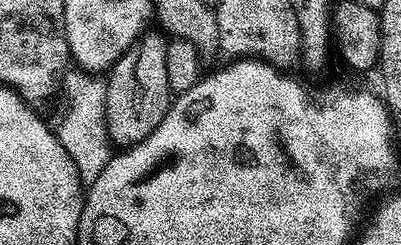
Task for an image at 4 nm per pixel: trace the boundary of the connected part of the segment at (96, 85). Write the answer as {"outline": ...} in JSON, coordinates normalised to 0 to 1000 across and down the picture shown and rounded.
{"outline":[[[187,273],[157,310],[152,396],[167,408],[167,433],[142,506],[147,580],[162,616],[172,616],[172,649],[182,649],[182,682],[192,682],[192,714],[209,759],[229,755],[242,714],[262,698],[262,665],[272,665],[282,637],[282,580],[262,469],[267,335],[254,310]]]}

